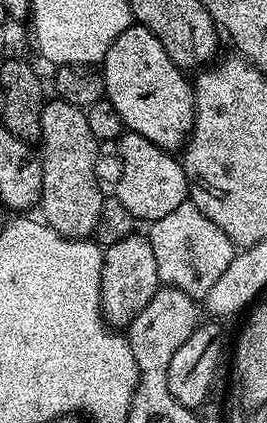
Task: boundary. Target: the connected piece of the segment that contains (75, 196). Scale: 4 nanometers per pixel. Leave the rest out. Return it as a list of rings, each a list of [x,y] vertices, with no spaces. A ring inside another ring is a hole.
[[[47,99],[42,105],[40,118],[40,159],[42,162],[42,198],[40,201],[41,219],[52,230],[70,240],[84,240],[93,237],[98,223],[102,220],[102,188],[98,185],[98,141],[88,126],[85,111],[72,106],[67,100]]]

